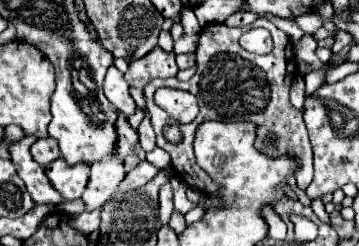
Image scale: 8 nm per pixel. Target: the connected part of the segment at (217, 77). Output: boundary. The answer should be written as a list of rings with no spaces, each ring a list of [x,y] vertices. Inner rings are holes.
[[[258,17],[253,24],[254,27],[262,27],[273,34],[273,50],[267,56],[257,56],[251,54],[247,50],[243,50],[239,46],[239,36],[241,36],[241,28],[229,28],[229,26],[209,26],[201,32],[199,42],[197,42],[197,72],[195,76],[188,81],[180,81],[176,77],[167,79],[153,79],[145,86],[145,98],[147,98],[147,108],[151,112],[151,122],[157,134],[157,146],[163,148],[165,152],[169,152],[171,156],[171,166],[175,170],[175,174],[185,182],[191,184],[189,188],[195,190],[211,190],[211,180],[207,180],[209,176],[205,174],[205,170],[201,170],[195,162],[193,156],[193,138],[195,138],[195,130],[199,124],[207,122],[207,120],[221,120],[221,122],[253,122],[257,126],[257,137],[255,147],[257,150],[273,157],[288,154],[291,158],[295,158],[299,162],[299,168],[295,170],[295,180],[299,184],[299,188],[307,188],[313,180],[313,154],[311,154],[311,144],[309,144],[309,136],[307,136],[307,128],[303,124],[303,116],[301,110],[297,110],[291,102],[289,102],[289,88],[291,82],[297,76],[297,60],[293,54],[293,44],[287,38],[285,32],[281,32],[273,22],[269,22],[265,17]],[[161,87],[169,88],[185,88],[187,92],[195,94],[199,98],[199,116],[191,122],[191,124],[183,124],[183,142],[181,144],[169,144],[163,138],[163,126],[171,124],[173,118],[163,112],[163,108],[159,108],[153,102],[153,94],[155,90]],[[273,135],[274,142],[270,144],[264,143],[267,136]]]

